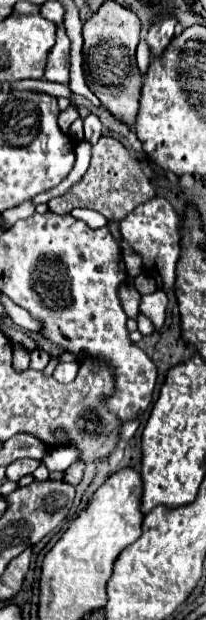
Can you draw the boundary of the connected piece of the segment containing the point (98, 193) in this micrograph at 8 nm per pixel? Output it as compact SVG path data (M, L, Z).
M101 137L91 149L91 163L83 179L75 183L65 195L49 199L47 205L51 213L71 213L71 209L75 207L87 207L105 215L109 221L121 221L123 217L127 217L127 213L131 213L131 209L135 209L135 205L147 203L153 197L153 185L143 173L139 161L133 159L117 139Z

